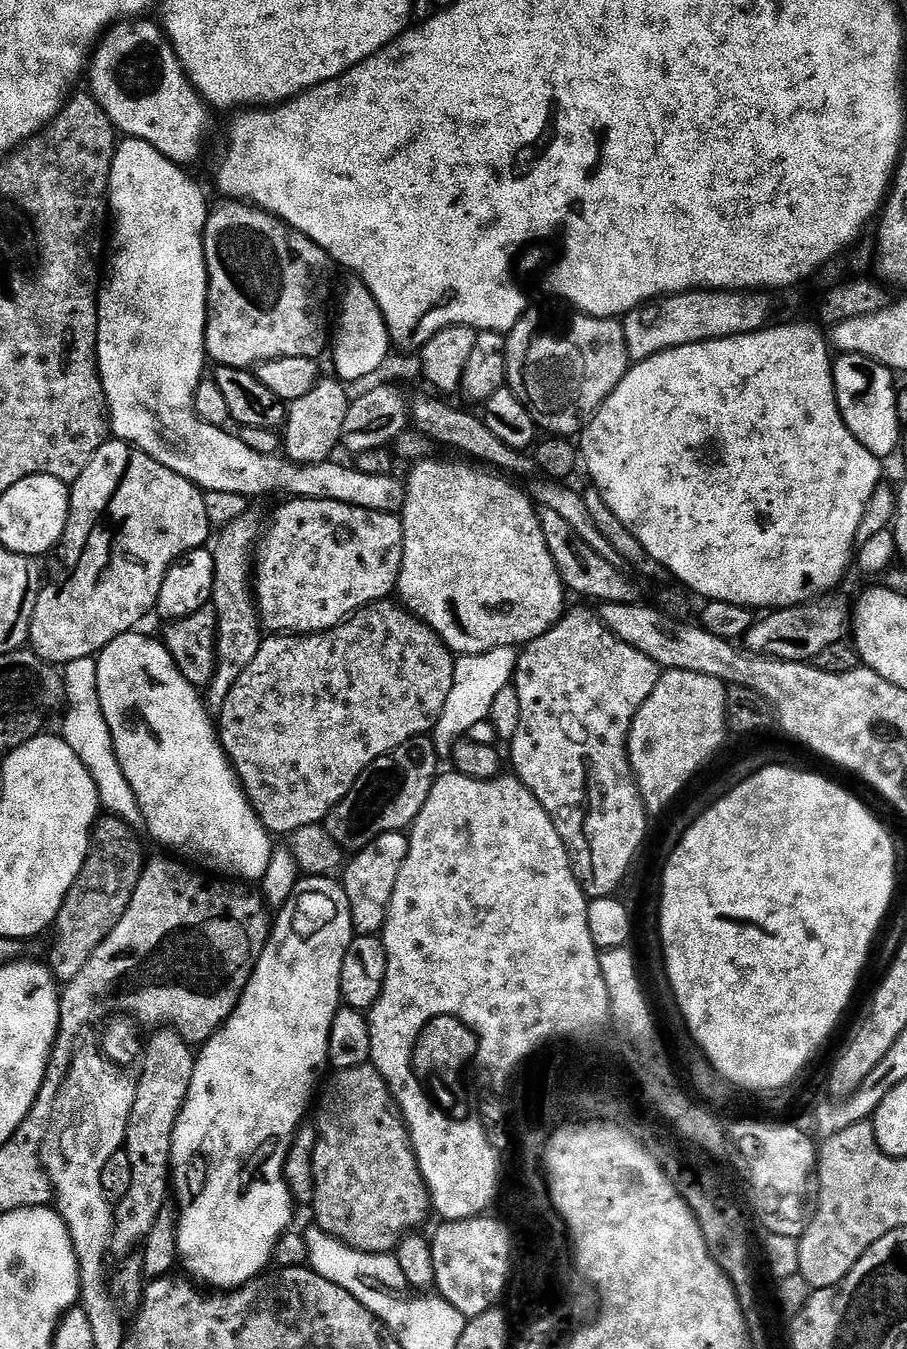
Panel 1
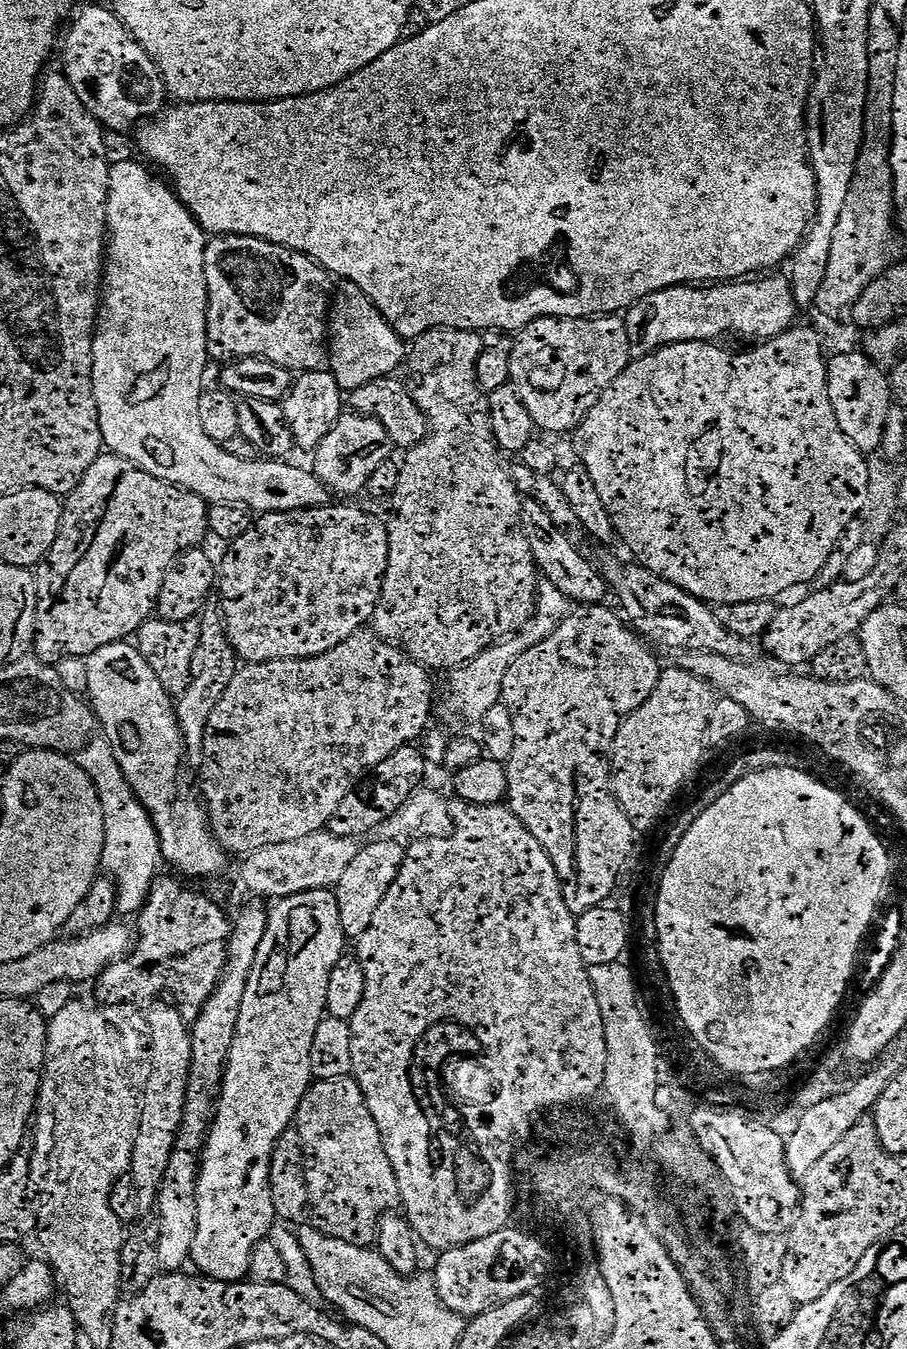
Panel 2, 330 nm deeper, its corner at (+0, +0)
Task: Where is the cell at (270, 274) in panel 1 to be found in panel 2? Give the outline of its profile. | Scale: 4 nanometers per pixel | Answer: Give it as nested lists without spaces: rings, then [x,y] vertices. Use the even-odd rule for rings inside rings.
[[[242,236],[235,242],[232,261],[224,268],[224,280],[212,278],[208,281],[209,345],[215,351],[217,348],[225,352],[228,358],[258,356],[296,374],[319,369],[326,333],[330,328],[329,273],[311,256],[305,256],[297,248],[287,248],[285,244],[260,240],[255,236]]]

